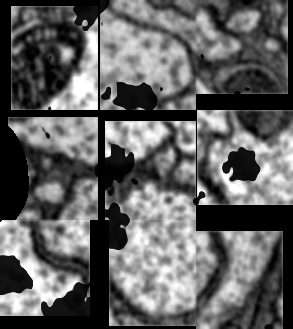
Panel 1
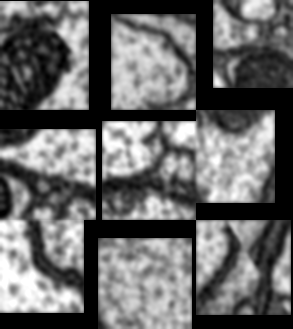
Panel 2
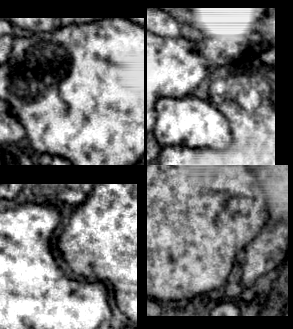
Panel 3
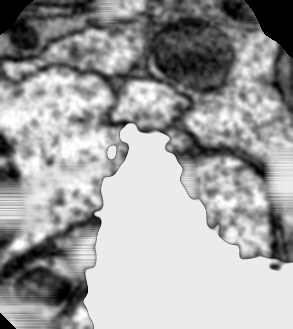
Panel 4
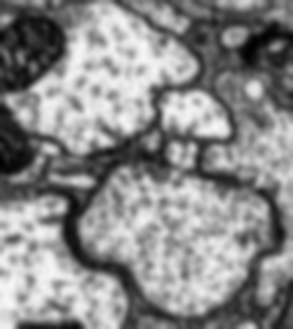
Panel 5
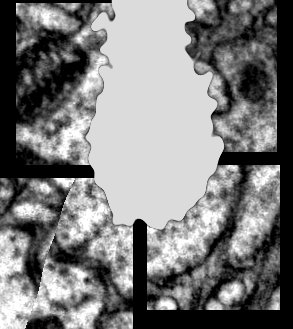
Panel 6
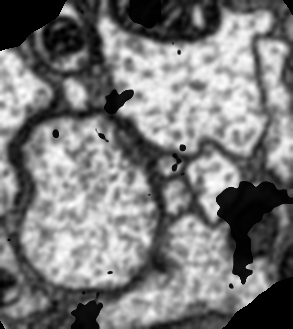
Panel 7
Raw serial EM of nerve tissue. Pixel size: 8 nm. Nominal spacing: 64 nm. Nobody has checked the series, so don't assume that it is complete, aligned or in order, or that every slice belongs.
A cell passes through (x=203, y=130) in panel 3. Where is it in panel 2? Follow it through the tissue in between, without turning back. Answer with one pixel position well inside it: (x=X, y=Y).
(x=187, y=125)

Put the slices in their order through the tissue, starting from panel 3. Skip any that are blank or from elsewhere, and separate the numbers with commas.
3, 5, 6, 7, 1, 2, 4

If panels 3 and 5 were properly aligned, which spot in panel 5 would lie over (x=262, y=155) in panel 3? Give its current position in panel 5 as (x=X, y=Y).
(x=269, y=146)

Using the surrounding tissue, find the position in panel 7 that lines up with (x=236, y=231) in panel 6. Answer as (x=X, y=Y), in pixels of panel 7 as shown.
(x=116, y=306)

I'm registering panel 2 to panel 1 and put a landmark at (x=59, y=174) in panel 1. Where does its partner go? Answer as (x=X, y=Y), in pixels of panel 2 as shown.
(x=58, y=195)

